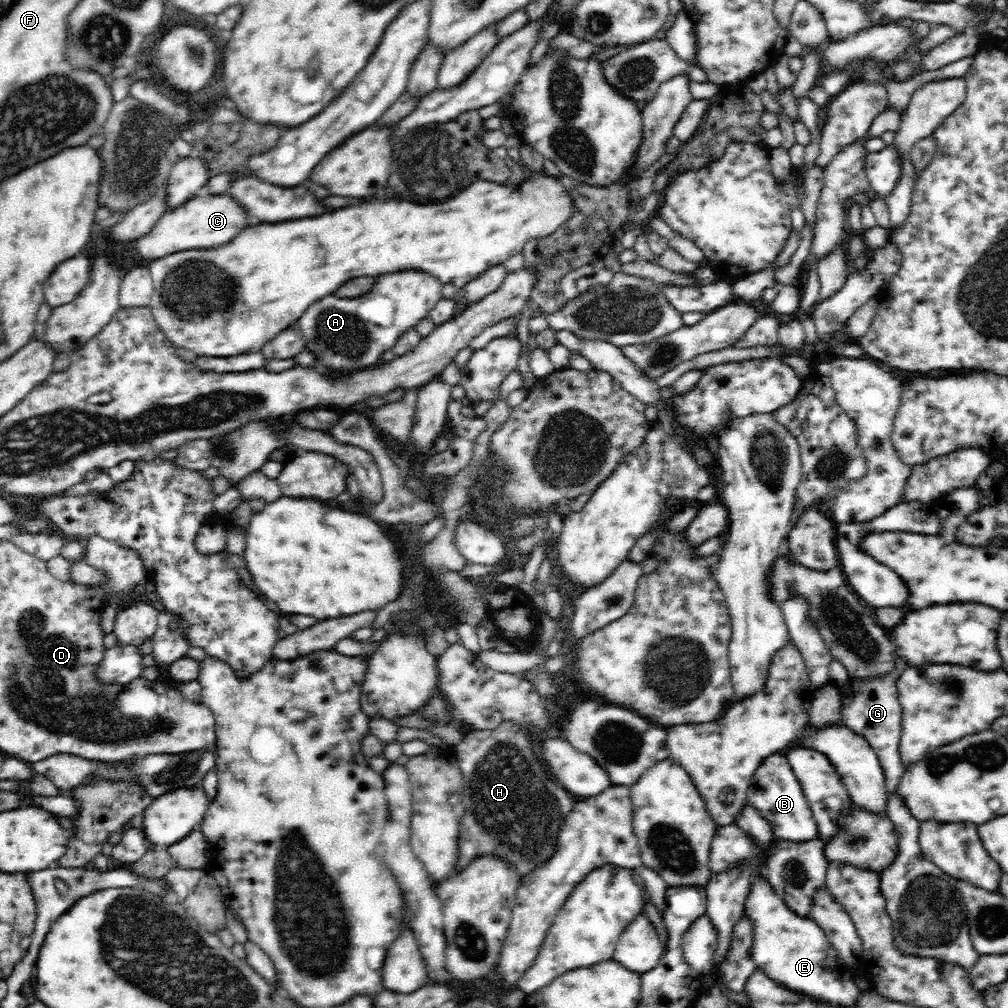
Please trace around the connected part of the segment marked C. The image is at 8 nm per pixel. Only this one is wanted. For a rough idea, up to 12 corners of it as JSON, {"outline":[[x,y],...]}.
{"outline":[[230,193],[166,211],[136,250],[212,250],[253,223]]}

